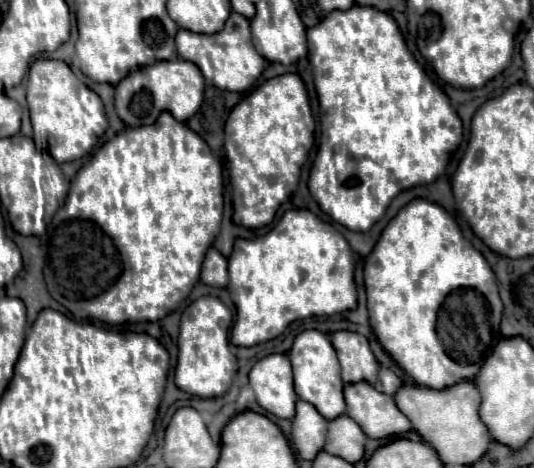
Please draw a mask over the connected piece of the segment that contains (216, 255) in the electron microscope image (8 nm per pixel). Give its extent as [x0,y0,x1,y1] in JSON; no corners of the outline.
[202,249,228,287]

